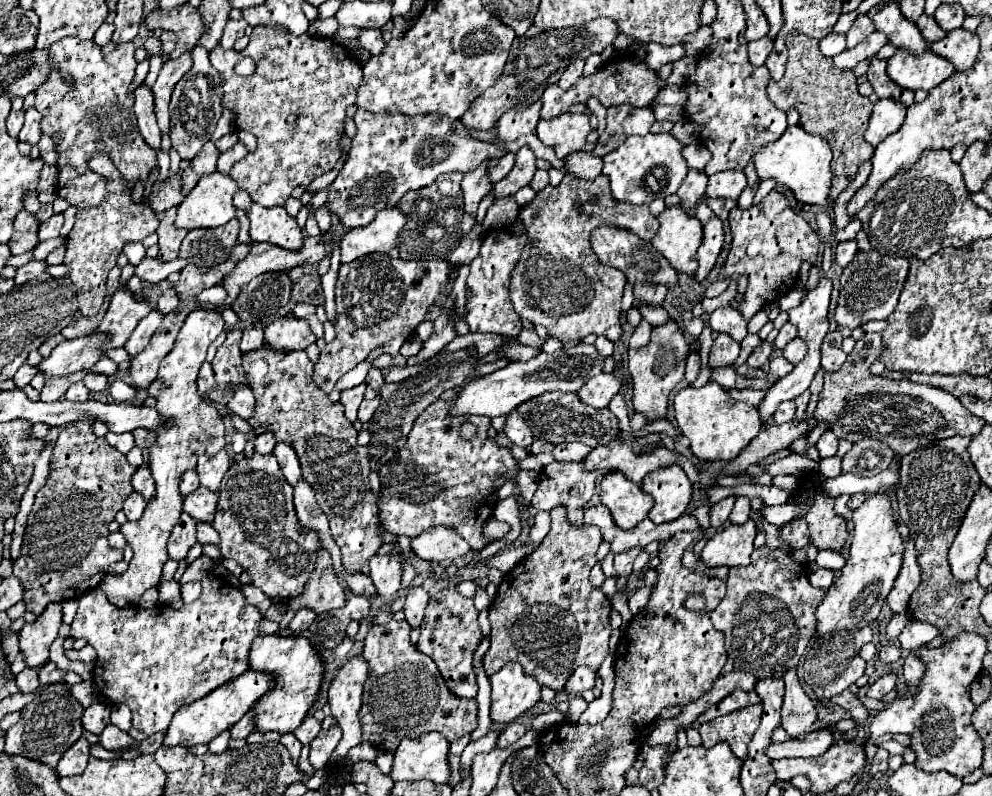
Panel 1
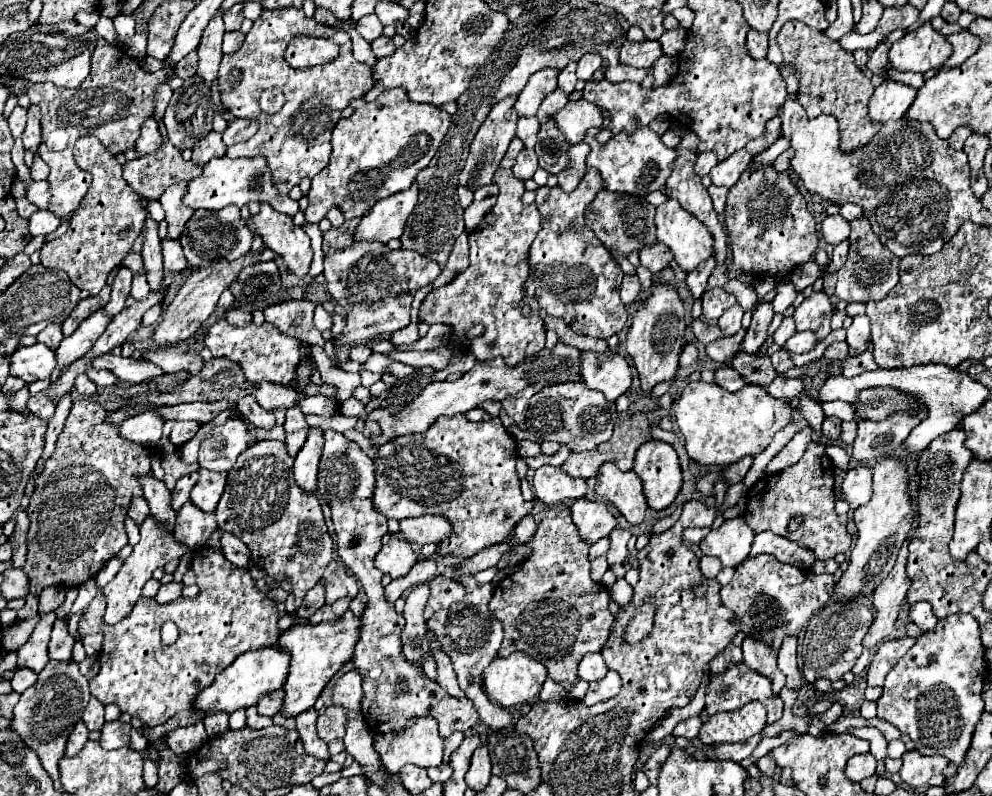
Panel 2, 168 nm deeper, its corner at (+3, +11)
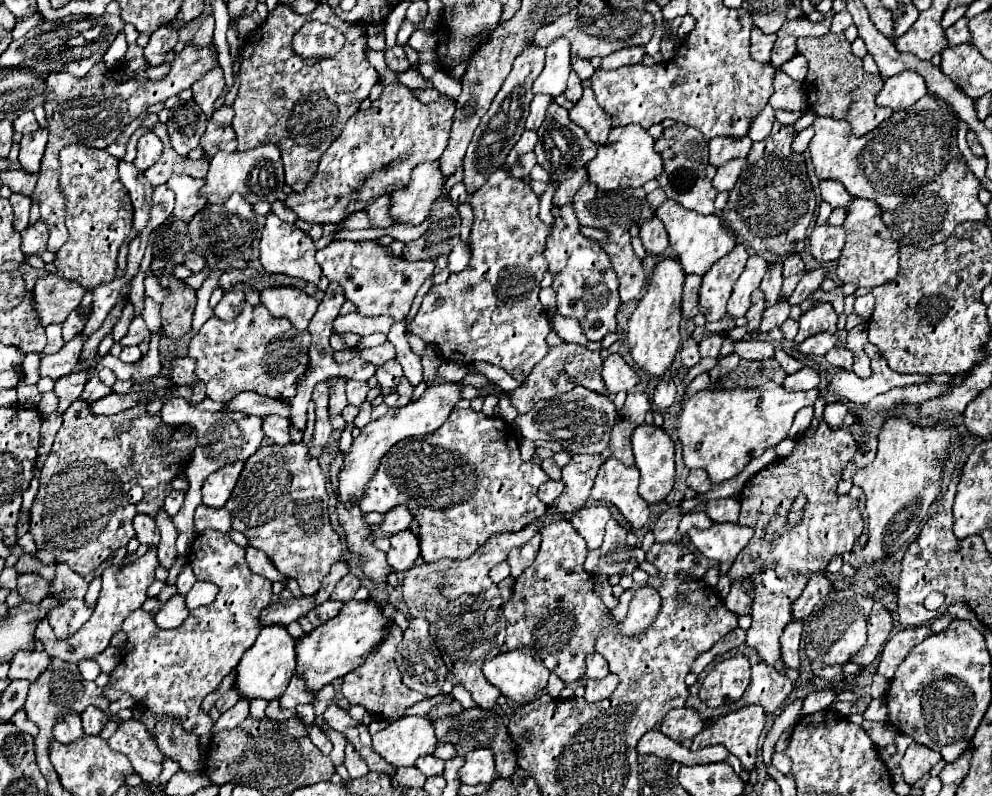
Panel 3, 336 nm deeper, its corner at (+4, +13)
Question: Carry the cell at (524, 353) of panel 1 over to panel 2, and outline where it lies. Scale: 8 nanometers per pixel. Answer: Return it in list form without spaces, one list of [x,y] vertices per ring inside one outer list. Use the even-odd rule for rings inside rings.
[[[499,168],[493,176],[493,182],[499,186],[499,204],[493,206],[493,210],[481,220],[481,224],[469,234],[469,246],[471,246],[471,266],[455,276],[449,284],[443,288],[429,292],[425,300],[419,306],[419,320],[427,324],[445,324],[451,328],[453,336],[465,336],[465,332],[477,324],[483,326],[483,334],[473,338],[469,342],[469,352],[479,360],[493,360],[503,358],[507,366],[517,366],[523,360],[535,356],[545,346],[545,326],[541,316],[529,312],[527,316],[521,312],[521,300],[525,296],[525,282],[531,274],[529,270],[529,248],[541,230],[541,216],[535,204],[523,204],[521,196],[525,192],[525,182],[517,180],[511,170]]]

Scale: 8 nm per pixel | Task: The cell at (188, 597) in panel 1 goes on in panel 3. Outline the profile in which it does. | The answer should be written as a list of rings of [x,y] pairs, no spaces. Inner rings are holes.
[[[184,566],[184,570],[178,574],[178,582],[176,582],[178,592],[180,592],[180,594],[186,594],[186,592],[192,588],[194,582],[196,582],[196,576],[194,576],[192,568],[190,568],[190,566]]]

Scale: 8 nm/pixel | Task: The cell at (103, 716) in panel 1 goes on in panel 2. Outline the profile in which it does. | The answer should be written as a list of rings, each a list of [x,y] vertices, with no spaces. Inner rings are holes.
[[[91,698],[85,712],[83,712],[83,722],[89,730],[101,730],[105,720],[103,720],[103,704],[97,698]]]

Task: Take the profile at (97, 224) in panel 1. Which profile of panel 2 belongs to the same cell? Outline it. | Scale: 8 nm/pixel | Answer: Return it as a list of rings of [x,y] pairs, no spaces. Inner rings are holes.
[[[81,138],[73,152],[77,166],[89,172],[93,180],[71,218],[69,230],[61,238],[47,242],[41,248],[41,264],[45,268],[63,270],[79,290],[95,296],[105,286],[109,272],[121,264],[141,234],[145,210],[139,204],[139,194],[123,180],[121,164],[97,138]]]

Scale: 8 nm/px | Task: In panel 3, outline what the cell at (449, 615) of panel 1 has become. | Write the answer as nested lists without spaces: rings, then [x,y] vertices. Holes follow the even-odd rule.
[[[456,684],[454,688],[452,688],[452,696],[464,706],[464,708],[474,708],[476,704],[474,704],[474,700],[472,700],[472,696],[460,686],[460,684]]]

